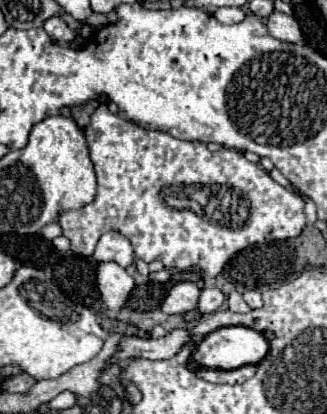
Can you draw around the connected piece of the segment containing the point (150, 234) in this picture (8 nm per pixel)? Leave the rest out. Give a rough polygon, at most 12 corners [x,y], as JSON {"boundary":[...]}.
{"boundary":[[97,107],[97,197],[59,219],[77,255],[215,277],[297,237],[303,199],[223,147]]}

